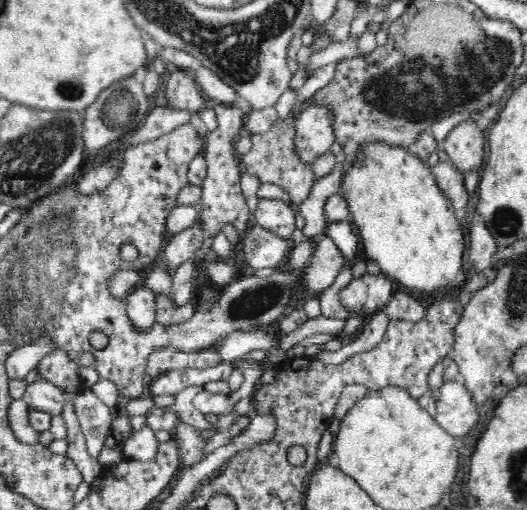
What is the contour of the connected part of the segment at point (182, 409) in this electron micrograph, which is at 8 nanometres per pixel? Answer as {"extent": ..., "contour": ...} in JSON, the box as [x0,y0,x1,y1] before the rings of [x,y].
{"extent":[163,386,220,433],"contour":[[[187,386],[175,395],[175,401],[171,406],[163,406],[163,409],[169,409],[174,413],[177,424],[182,423],[201,432],[214,431],[218,433],[220,431],[217,430],[216,424],[211,425],[205,415],[195,407],[193,398],[201,389],[203,389],[201,386]]]}

